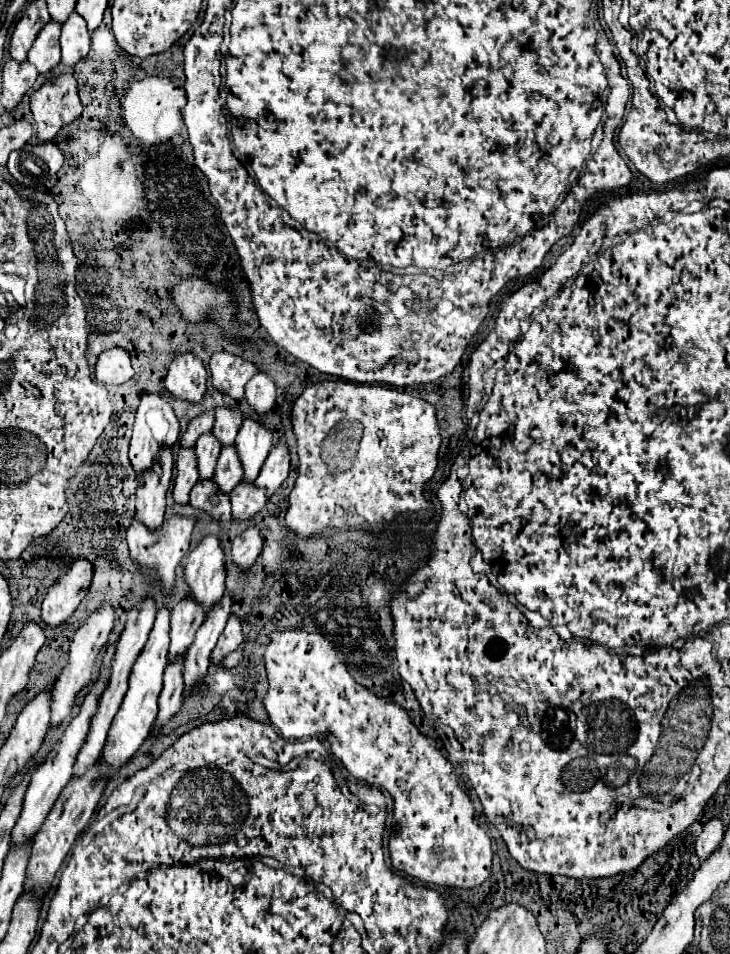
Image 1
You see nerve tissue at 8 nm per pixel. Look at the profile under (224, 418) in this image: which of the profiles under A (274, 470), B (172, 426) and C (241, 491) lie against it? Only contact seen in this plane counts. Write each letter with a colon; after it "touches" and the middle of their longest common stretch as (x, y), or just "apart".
A: apart
B: apart
C: apart

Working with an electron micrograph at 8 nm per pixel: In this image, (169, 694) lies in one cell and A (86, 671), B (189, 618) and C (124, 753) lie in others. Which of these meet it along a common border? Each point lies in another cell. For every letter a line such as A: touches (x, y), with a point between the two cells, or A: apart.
A: apart
B: touches (177, 654)
C: touches (160, 694)

